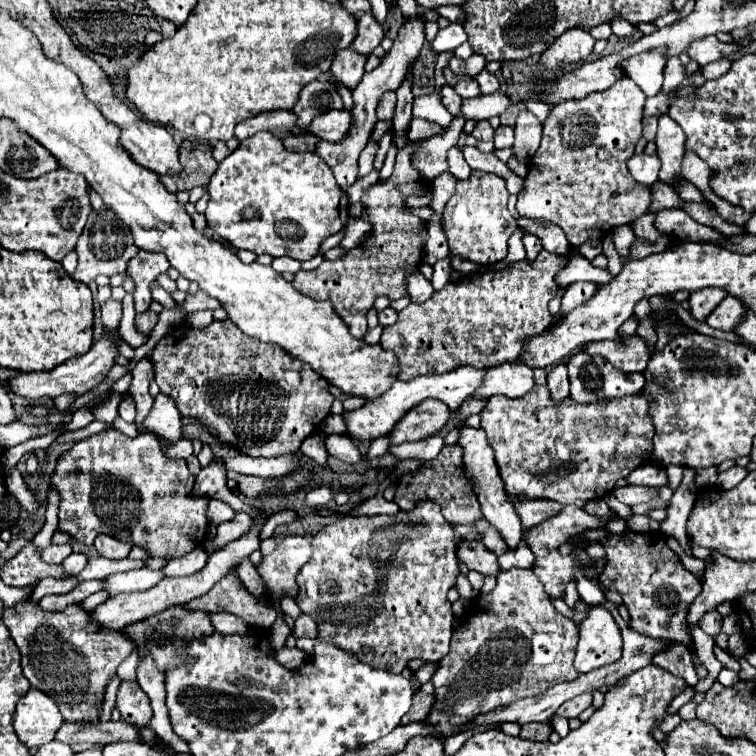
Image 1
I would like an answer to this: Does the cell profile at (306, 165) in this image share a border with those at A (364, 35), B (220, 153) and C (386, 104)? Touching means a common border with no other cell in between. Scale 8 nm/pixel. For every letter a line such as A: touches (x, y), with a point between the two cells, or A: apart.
A: apart
B: touches (230, 153)
C: apart

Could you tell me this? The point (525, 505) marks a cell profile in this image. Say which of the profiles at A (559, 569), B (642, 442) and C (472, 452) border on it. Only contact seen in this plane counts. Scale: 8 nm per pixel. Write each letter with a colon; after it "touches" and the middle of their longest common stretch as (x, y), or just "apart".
A: apart
B: touches (537, 498)
C: touches (515, 512)

